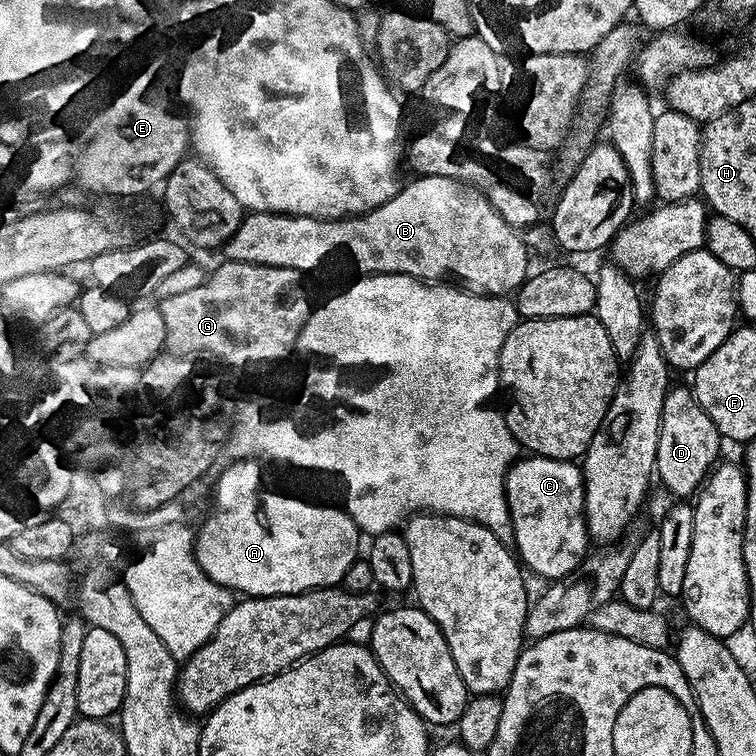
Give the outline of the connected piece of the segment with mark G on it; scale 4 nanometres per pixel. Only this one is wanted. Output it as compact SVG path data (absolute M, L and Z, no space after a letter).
M225 259L209 271L200 286L159 301L165 318L167 347L176 354L205 352L234 368L276 364L297 351L300 331L312 313L309 277L286 266Z

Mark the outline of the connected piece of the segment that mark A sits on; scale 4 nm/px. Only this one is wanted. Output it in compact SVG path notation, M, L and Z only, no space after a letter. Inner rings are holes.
M256 458L232 460L229 468L217 478L212 509L200 532L198 528L195 533L196 561L211 580L245 597L298 594L339 585L346 570L350 570L352 563L361 555L360 529L343 507L331 508L328 504L315 504L312 500L291 496L280 488L272 488L259 462Z

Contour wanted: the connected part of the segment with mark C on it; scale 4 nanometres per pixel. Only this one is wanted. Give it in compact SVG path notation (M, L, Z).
M535 454L525 457L513 463L504 479L516 539L514 552L529 573L541 576L544 582L555 582L571 576L589 551L588 523L584 517L584 473L581 465L571 460L551 460Z

